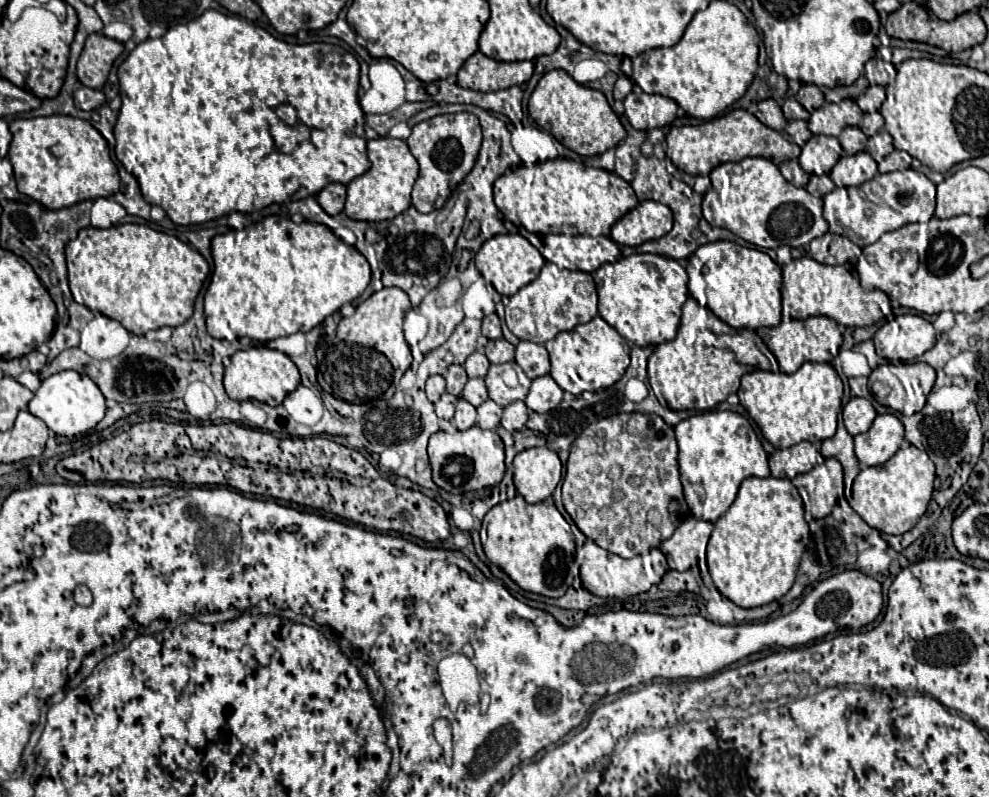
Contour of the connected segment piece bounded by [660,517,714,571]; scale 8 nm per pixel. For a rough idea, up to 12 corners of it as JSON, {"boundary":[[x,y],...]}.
{"boundary":[[690,517],[660,543],[670,569],[698,563],[712,523]]}

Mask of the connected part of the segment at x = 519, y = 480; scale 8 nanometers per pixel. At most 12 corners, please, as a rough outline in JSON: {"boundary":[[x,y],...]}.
{"boundary":[[548,447],[514,457],[513,482],[528,503],[552,497],[562,463]]}

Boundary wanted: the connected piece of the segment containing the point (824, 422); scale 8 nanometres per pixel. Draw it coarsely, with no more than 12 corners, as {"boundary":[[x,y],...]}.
{"boundary":[[830,363],[752,371],[738,398],[778,449],[836,433]]}

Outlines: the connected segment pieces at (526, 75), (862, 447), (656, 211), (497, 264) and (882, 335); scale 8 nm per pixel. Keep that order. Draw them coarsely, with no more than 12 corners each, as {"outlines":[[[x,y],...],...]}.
{"outlines":[[[476,51],[458,85],[500,91],[530,81],[532,61],[504,63]],[[878,415],[854,437],[862,465],[886,463],[904,441],[898,417]],[[642,201],[612,227],[610,237],[636,247],[670,229],[672,211]],[[496,235],[474,257],[500,295],[512,297],[544,265],[522,235]],[[904,314],[874,335],[876,353],[911,362],[934,347],[936,331]]]}

